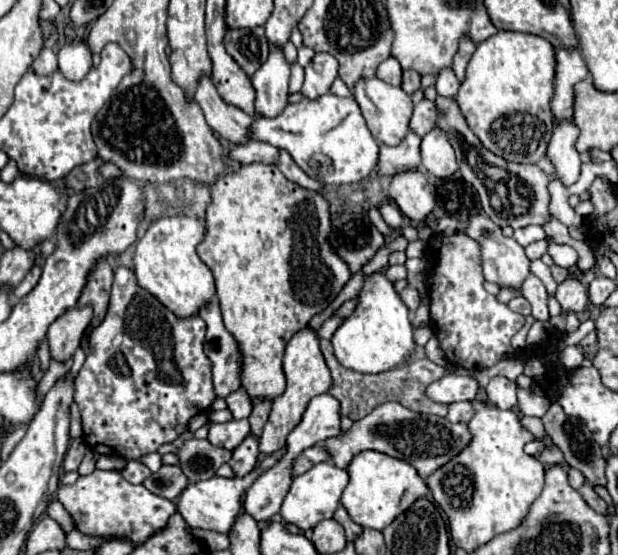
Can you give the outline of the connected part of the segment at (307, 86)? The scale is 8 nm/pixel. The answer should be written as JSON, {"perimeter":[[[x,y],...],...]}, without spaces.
{"perimeter":[[[316,54],[306,66],[306,80],[302,86],[302,96],[314,100],[330,92],[332,82],[338,76],[338,62],[332,54]]]}

